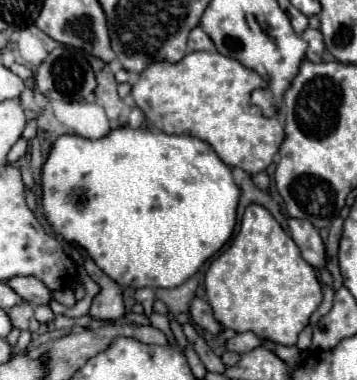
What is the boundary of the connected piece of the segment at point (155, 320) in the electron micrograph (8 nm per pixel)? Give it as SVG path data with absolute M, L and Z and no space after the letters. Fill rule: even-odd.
M153 313L153 315L149 317L149 321L151 321L151 325L153 325L153 327L161 329L161 331L163 331L163 333L169 337L169 343L171 343L171 345L175 345L173 333L171 333L171 329L169 329L169 319L167 319L167 315L161 315L161 313Z

